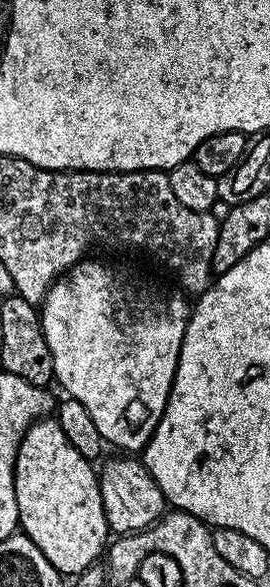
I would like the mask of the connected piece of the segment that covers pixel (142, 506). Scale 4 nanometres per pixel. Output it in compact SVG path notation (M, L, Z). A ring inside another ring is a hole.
M129 454L113 455L117 456L111 457L109 461L106 459L100 465L102 468L99 468L103 510L110 533L126 536L129 532L141 532L144 528L150 528L156 520L161 519L167 511L167 501L163 490L159 490L155 478L151 478L140 459Z

